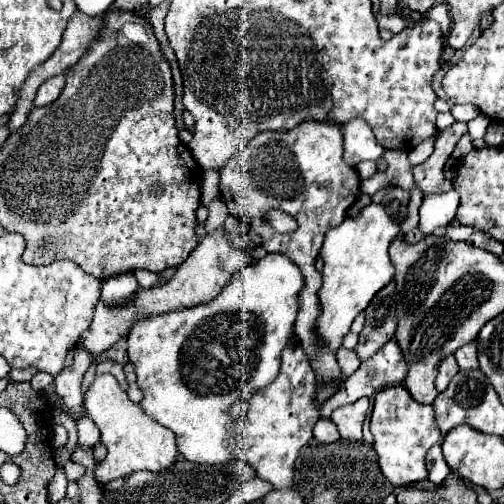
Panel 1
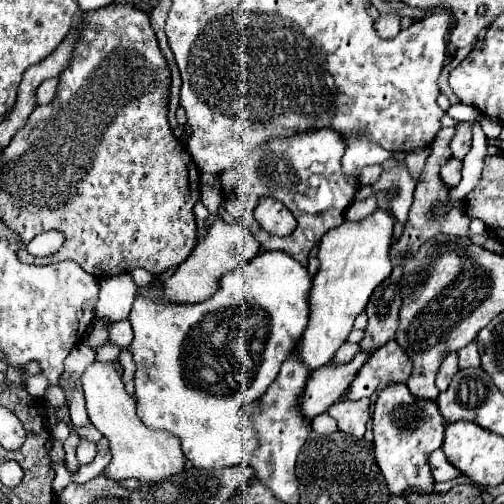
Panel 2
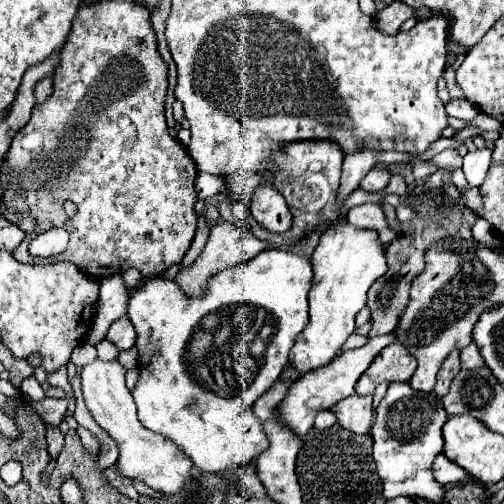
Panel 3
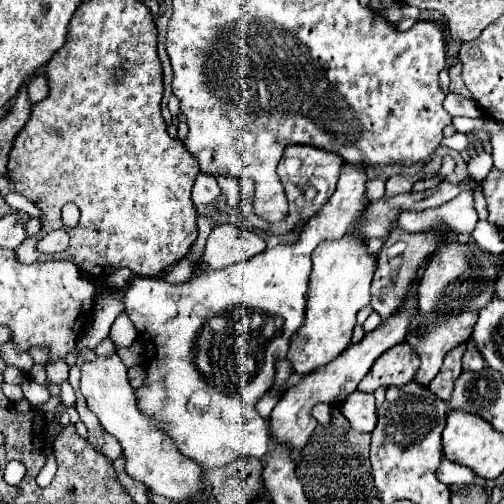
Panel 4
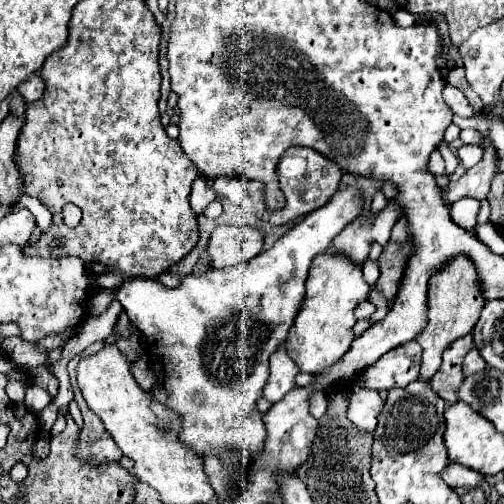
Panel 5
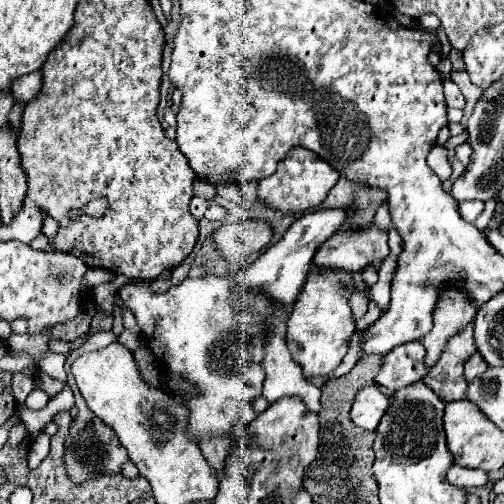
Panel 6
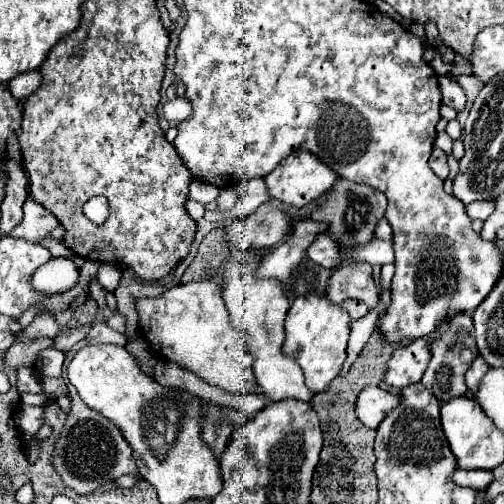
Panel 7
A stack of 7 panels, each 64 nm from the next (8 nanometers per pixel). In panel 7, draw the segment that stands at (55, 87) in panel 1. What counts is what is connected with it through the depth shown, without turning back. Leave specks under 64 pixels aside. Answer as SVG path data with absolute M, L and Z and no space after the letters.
M34 70L34 72L26 72L26 74L20 74L20 76L12 78L10 84L8 84L8 90L12 92L12 96L16 100L24 102L32 92L36 92L40 82L42 82L42 76L40 76L38 70Z

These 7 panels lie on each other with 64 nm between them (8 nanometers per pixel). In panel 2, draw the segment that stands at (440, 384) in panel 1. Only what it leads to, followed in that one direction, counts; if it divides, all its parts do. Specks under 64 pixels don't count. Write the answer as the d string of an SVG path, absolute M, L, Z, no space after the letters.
M452 352L452 354L448 354L448 356L442 360L440 370L438 370L438 376L436 376L436 386L438 386L440 392L444 392L444 390L448 388L450 380L454 378L454 374L456 374L458 370L460 370L460 368L458 368L458 354Z

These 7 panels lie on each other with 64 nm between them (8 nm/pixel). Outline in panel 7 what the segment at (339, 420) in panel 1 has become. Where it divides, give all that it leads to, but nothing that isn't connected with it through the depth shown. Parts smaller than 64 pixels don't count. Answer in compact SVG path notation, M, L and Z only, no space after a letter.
M368 386L360 392L356 402L356 416L368 428L378 428L378 424L388 416L392 408L396 408L400 396L380 390L378 386Z

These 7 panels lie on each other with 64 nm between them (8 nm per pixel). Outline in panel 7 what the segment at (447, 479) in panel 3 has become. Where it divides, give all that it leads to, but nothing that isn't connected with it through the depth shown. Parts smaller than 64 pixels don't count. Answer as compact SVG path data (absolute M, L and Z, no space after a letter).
M456 468L456 474L452 474L452 482L460 486L468 486L474 490L482 490L492 482L492 472L490 470L462 470Z

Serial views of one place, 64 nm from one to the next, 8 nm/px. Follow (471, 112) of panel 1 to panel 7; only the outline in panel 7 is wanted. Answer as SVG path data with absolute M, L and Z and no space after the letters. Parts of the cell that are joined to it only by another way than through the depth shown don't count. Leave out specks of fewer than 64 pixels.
M438 76L440 82L440 90L442 90L442 102L446 106L452 106L456 112L464 110L466 104L466 96L462 92L462 88L458 86L456 80L452 80L450 76Z

